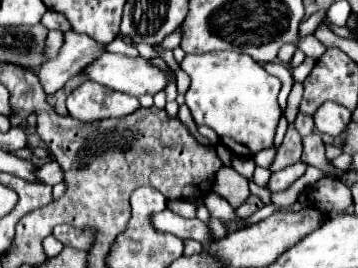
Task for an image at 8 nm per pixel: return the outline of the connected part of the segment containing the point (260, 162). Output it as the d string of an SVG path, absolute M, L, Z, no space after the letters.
M273 146L259 151L255 156L253 156L256 165L268 168L274 160L276 151L276 148Z

